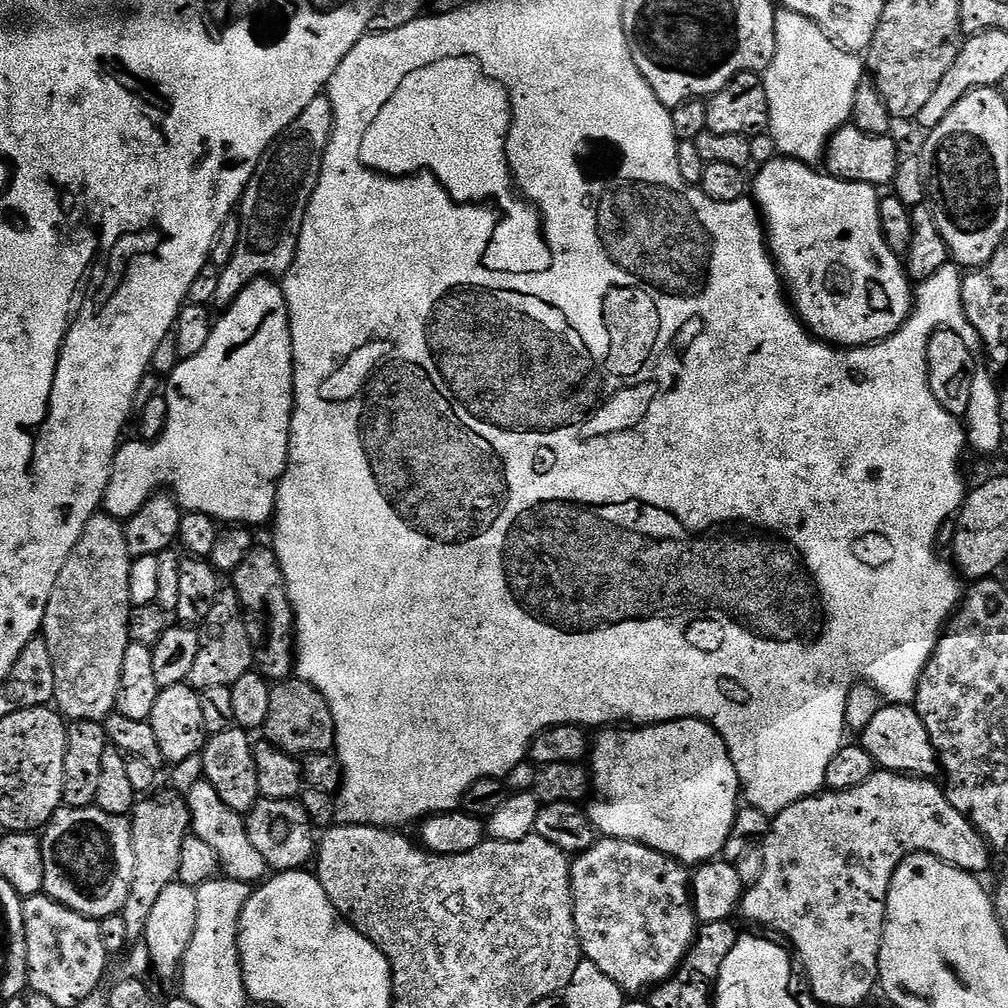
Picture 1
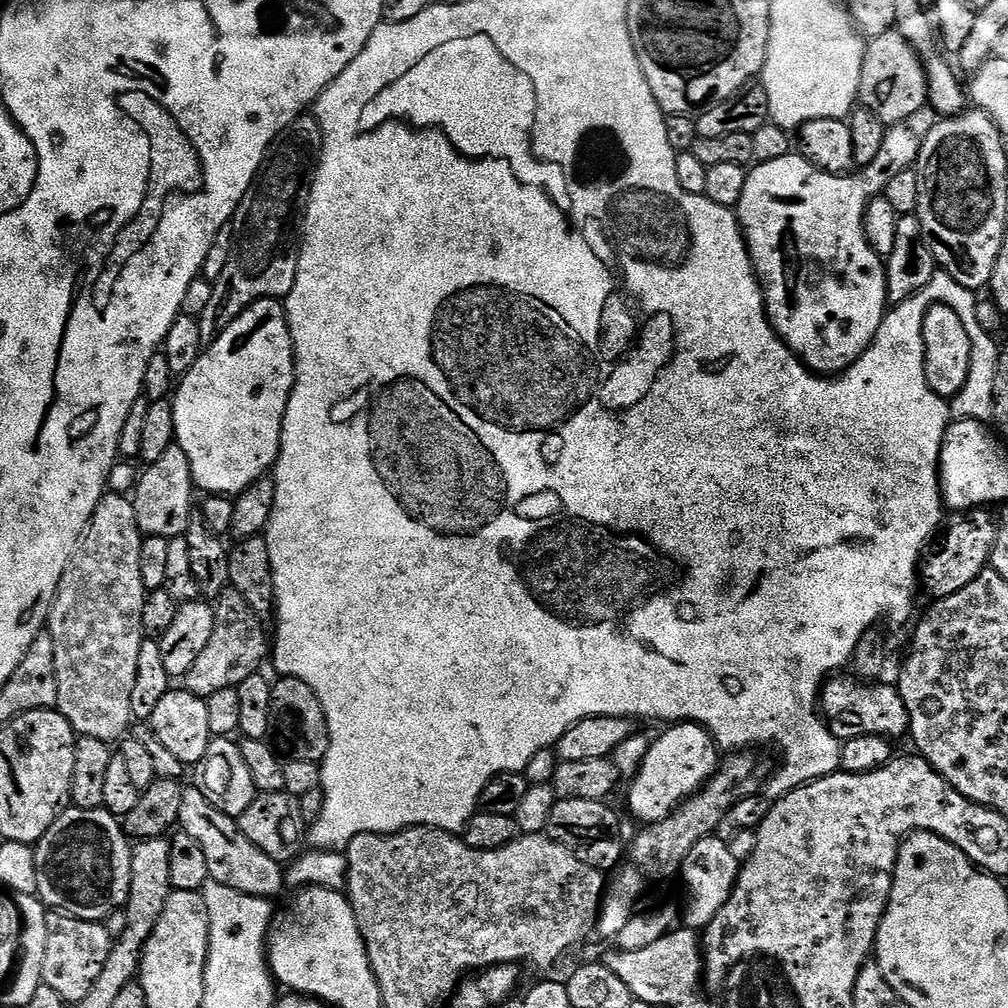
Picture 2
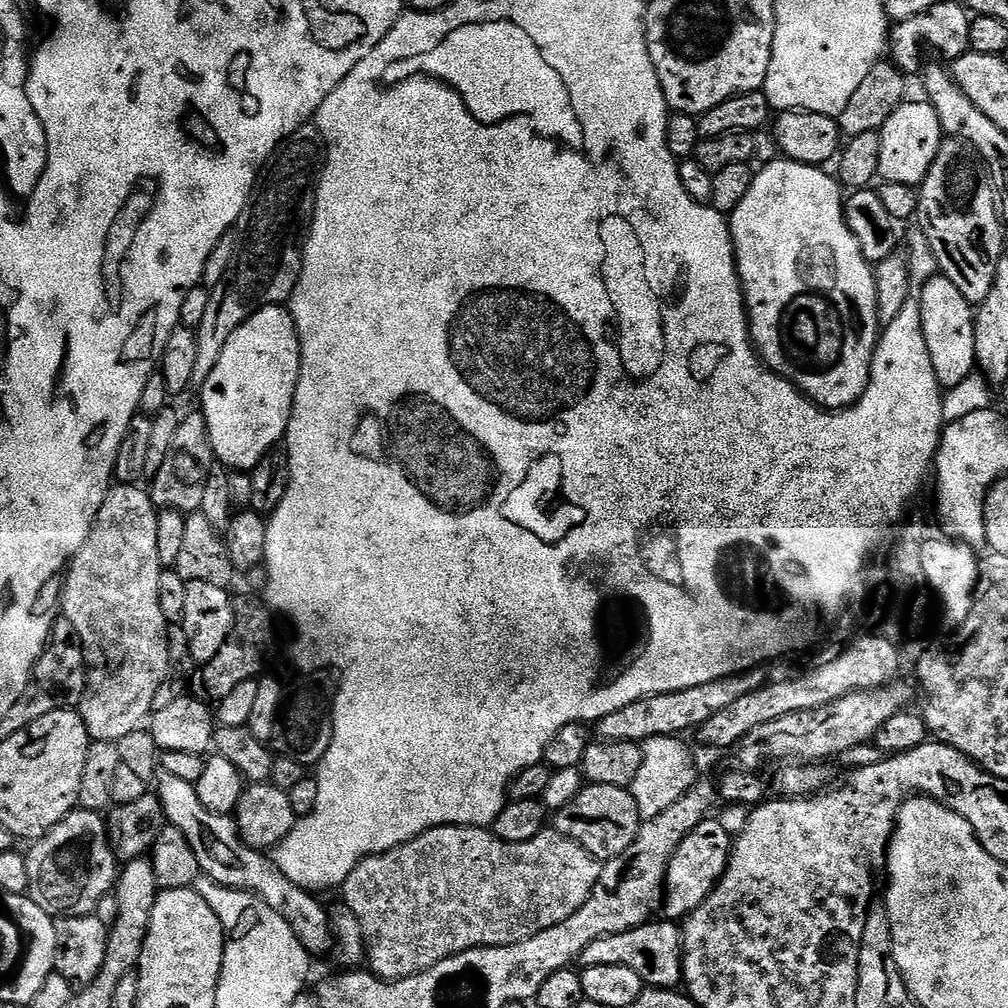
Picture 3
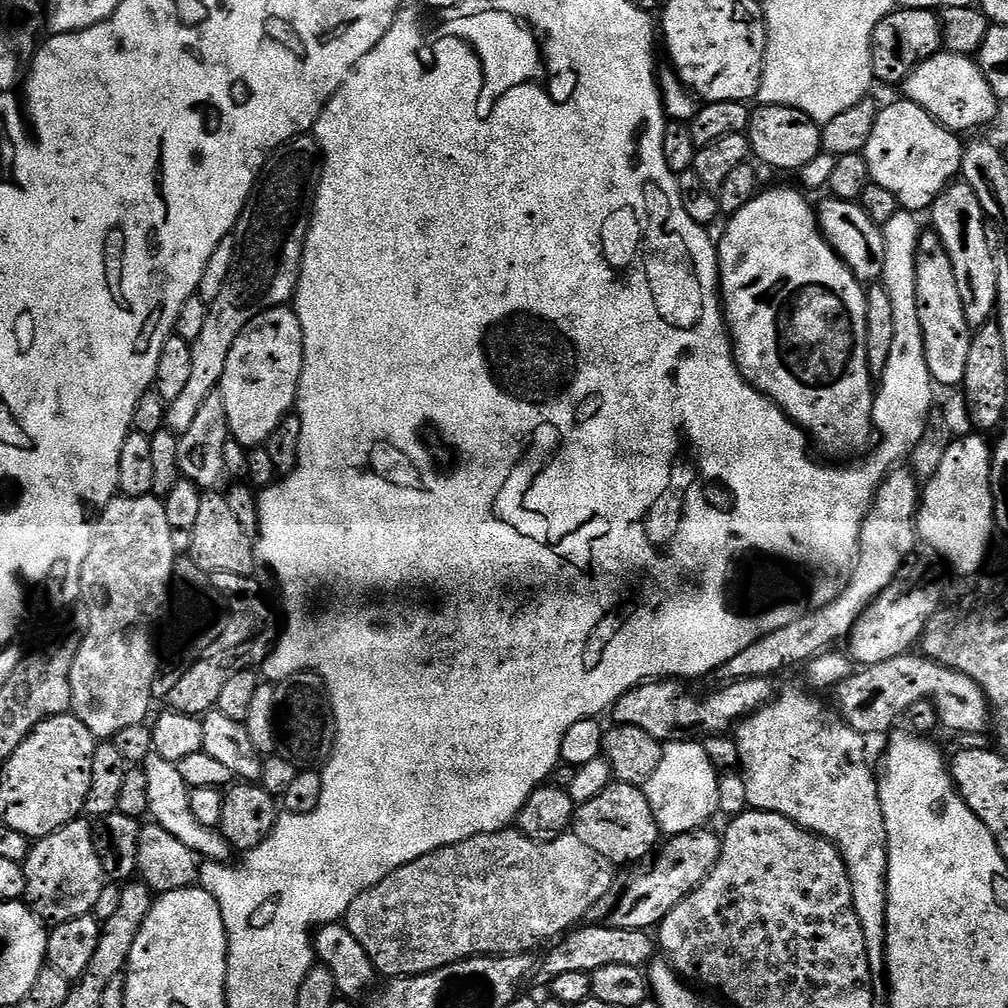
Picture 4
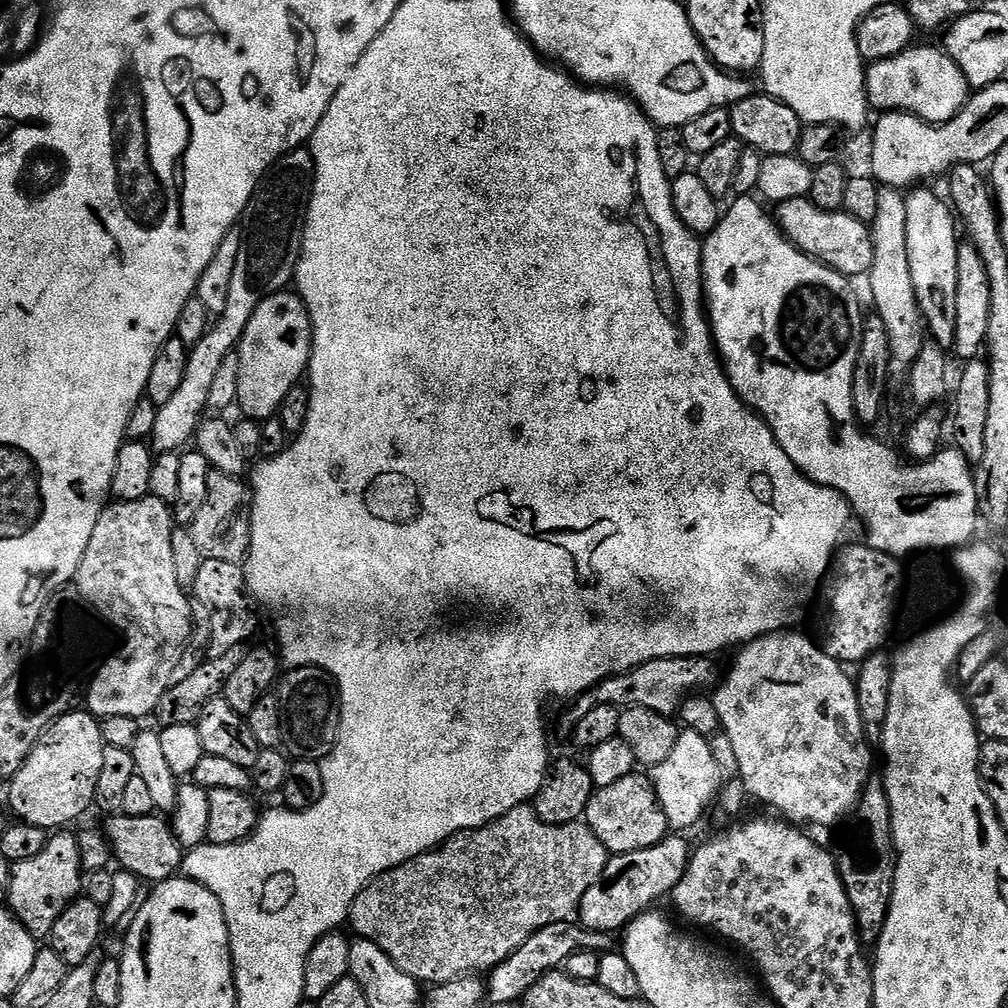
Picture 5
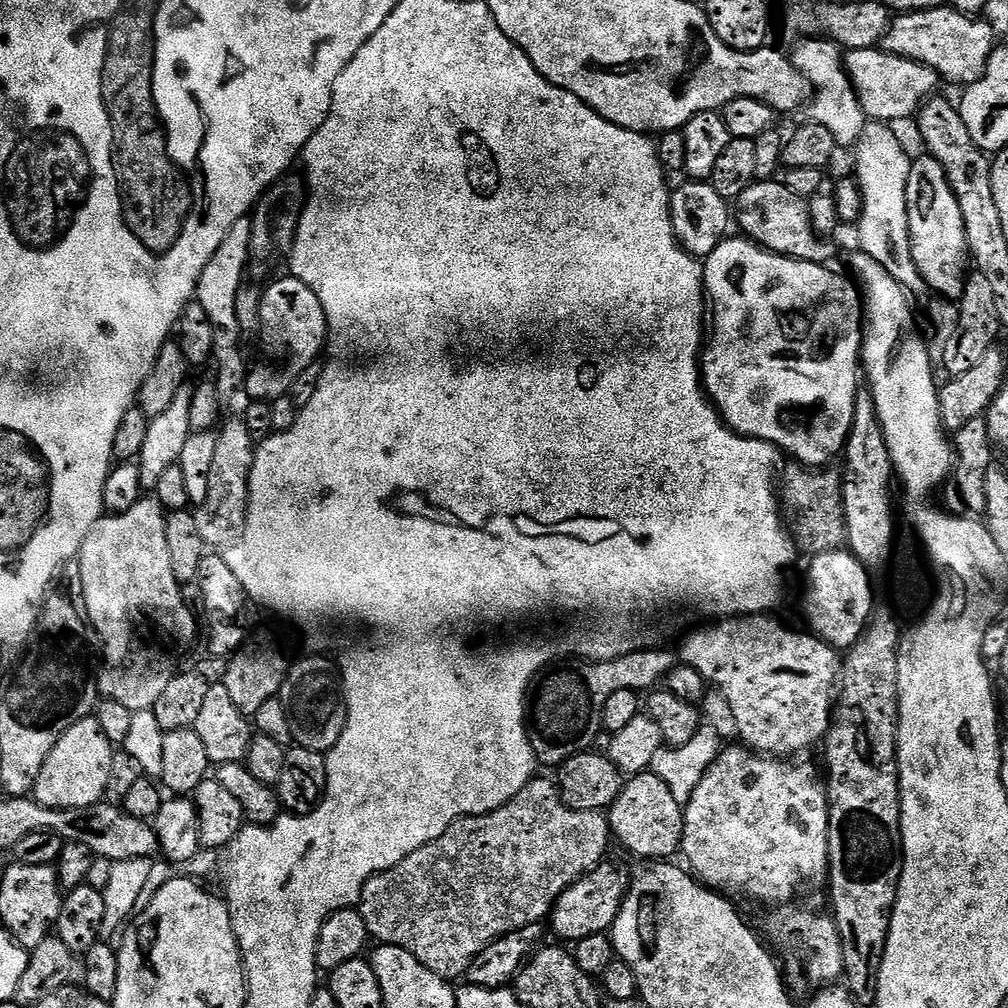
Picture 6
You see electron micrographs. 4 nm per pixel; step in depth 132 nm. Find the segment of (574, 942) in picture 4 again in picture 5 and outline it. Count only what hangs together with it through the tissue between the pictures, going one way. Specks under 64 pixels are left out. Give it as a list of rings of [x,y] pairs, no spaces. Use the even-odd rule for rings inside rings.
[[[572,920],[554,922],[550,926],[542,926],[538,934],[530,934],[510,958],[498,962],[498,966],[490,969],[486,976],[486,1000],[492,1004],[512,1004],[523,1000],[524,995],[548,972],[554,972],[565,967],[567,959],[580,951],[603,954],[613,947],[613,937],[607,932],[591,932]]]

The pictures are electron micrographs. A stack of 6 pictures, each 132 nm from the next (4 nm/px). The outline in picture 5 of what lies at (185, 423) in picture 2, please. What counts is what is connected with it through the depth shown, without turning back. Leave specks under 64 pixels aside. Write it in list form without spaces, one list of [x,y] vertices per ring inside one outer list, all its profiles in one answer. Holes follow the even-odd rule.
[[[285,290],[267,296],[254,310],[250,322],[244,331],[238,345],[240,356],[240,376],[235,377],[237,384],[236,404],[244,411],[243,415],[249,420],[263,422],[271,420],[277,415],[282,406],[282,398],[290,394],[292,388],[297,387],[305,379],[308,363],[312,360],[312,319],[304,299],[295,291]]]

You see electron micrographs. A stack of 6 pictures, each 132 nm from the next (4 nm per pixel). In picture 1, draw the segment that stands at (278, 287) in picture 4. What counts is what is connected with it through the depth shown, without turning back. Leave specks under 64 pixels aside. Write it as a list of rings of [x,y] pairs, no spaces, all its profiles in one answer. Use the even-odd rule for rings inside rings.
[[[321,94],[264,152],[248,189],[244,191],[244,199],[238,205],[240,241],[234,250],[234,258],[220,269],[218,294],[214,301],[217,309],[229,308],[250,282],[280,278],[290,270],[304,225],[304,211],[318,186],[324,151],[332,137],[333,118],[332,104],[327,95]]]

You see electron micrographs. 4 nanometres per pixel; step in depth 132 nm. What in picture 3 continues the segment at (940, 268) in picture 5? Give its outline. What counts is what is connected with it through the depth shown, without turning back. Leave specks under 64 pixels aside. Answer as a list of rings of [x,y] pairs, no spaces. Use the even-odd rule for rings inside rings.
[[[942,275],[931,276],[919,289],[920,321],[926,350],[930,350],[930,362],[934,366],[936,380],[941,389],[949,390],[966,381],[977,371],[974,354],[974,305],[958,294],[958,286]]]

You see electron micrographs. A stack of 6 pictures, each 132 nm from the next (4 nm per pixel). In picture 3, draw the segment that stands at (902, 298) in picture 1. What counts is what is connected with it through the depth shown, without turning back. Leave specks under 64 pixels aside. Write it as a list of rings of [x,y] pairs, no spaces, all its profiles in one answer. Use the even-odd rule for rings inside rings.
[[[905,102],[898,105],[890,114],[890,118],[886,118],[879,133],[882,142],[879,179],[887,183],[919,186],[926,178],[942,143],[940,123],[931,104]],[[783,158],[775,159],[770,161],[761,172],[759,169],[753,175],[752,185],[746,198],[742,198],[740,205],[730,214],[732,250],[736,254],[736,273],[740,276],[740,287],[744,289],[744,307],[748,309],[748,330],[761,361],[767,364],[777,376],[789,380],[803,396],[829,410],[850,408],[866,390],[872,369],[872,353],[876,351],[878,343],[874,268],[865,260],[859,242],[848,229],[848,223],[844,221],[845,197],[842,195],[839,183],[829,173],[828,177],[823,167],[815,164],[799,164]]]

